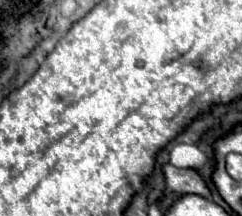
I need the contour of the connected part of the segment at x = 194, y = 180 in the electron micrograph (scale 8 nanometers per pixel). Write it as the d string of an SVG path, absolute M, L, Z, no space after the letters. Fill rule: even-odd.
M172 164L164 166L166 174L166 194L176 194L176 188L190 188L190 194L200 194L210 198L210 188L198 170L192 168L176 168Z

